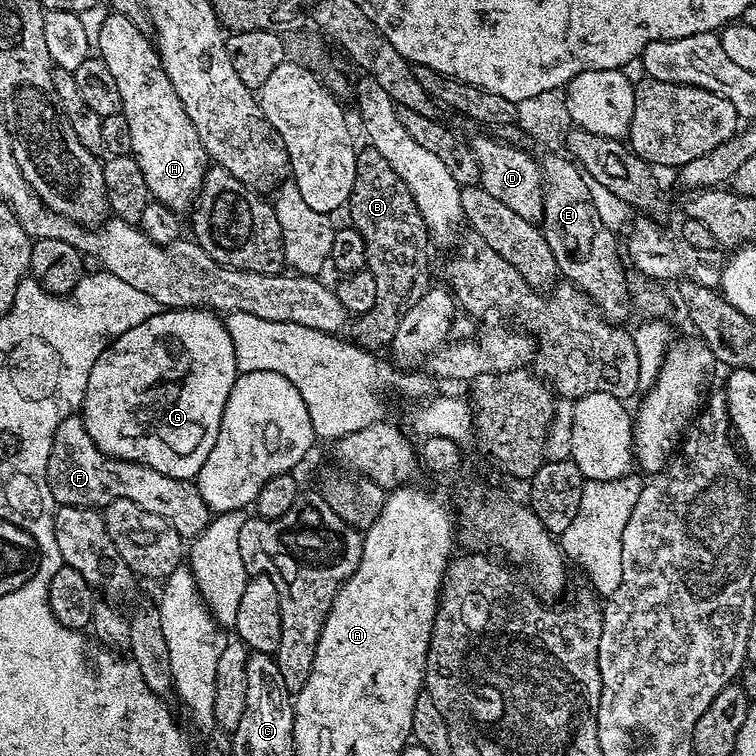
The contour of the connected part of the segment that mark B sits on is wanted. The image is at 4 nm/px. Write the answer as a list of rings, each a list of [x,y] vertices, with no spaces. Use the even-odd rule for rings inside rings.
[[[364,146],[356,154],[354,190],[346,205],[352,215],[351,227],[357,228],[366,242],[368,271],[381,275],[378,279],[378,302],[355,321],[355,343],[369,350],[384,349],[391,345],[398,322],[414,307],[430,287],[428,281],[428,227],[402,178],[394,174],[390,162],[370,146]]]

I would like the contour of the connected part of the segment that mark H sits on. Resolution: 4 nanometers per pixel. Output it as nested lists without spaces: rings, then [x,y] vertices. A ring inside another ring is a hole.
[[[109,11],[94,44],[97,49],[100,47],[98,55],[106,62],[110,75],[118,81],[122,111],[126,122],[130,122],[131,155],[136,157],[138,166],[142,166],[149,197],[170,206],[170,210],[187,213],[200,195],[210,161],[198,138],[198,130],[194,130],[194,122],[186,118],[186,110],[178,94],[174,94],[174,86],[170,86],[155,43],[149,33],[138,30],[130,18]]]

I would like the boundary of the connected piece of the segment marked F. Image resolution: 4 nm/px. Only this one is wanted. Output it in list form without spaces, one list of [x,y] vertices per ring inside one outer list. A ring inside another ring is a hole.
[[[79,415],[66,418],[62,426],[54,430],[48,463],[48,485],[57,505],[69,504],[100,510],[118,498],[130,498],[130,502],[142,506],[142,510],[150,510],[150,514],[166,518],[166,522],[170,522],[170,526],[174,526],[174,530],[185,538],[199,536],[210,519],[208,504],[191,479],[167,477],[166,474],[158,474],[158,470],[150,470],[150,466],[108,456],[98,450]]]

